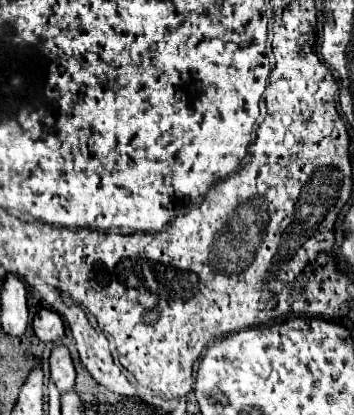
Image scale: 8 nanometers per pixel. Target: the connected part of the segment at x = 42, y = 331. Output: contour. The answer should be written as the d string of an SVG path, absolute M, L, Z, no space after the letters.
M42 308L36 314L32 326L34 326L36 336L42 342L60 342L62 336L64 336L64 322L62 322L62 318L56 312L48 310L48 308Z

